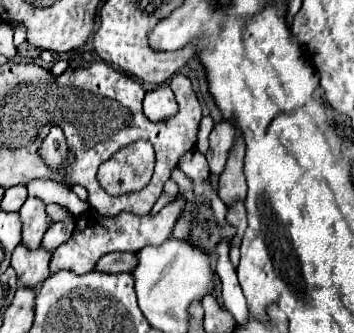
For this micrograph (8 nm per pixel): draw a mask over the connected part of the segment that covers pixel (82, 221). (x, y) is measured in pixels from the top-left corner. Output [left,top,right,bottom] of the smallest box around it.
[51,169,193,275]

